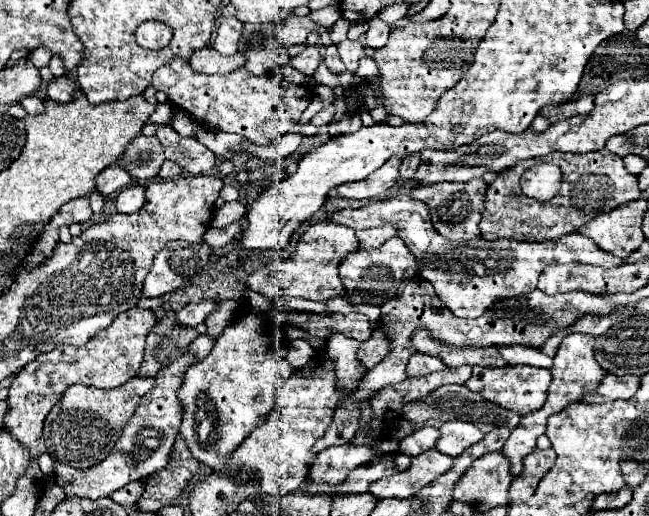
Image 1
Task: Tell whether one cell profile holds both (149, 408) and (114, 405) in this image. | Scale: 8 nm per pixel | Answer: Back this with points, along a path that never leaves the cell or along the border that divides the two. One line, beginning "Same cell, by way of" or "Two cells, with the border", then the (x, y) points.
Two cells, with the border (104, 459), (107, 458), (109, 452), (113, 450), (118, 439), (121, 437), (125, 424), (129, 422), (137, 411), (141, 398), (156, 386), (155, 377)

